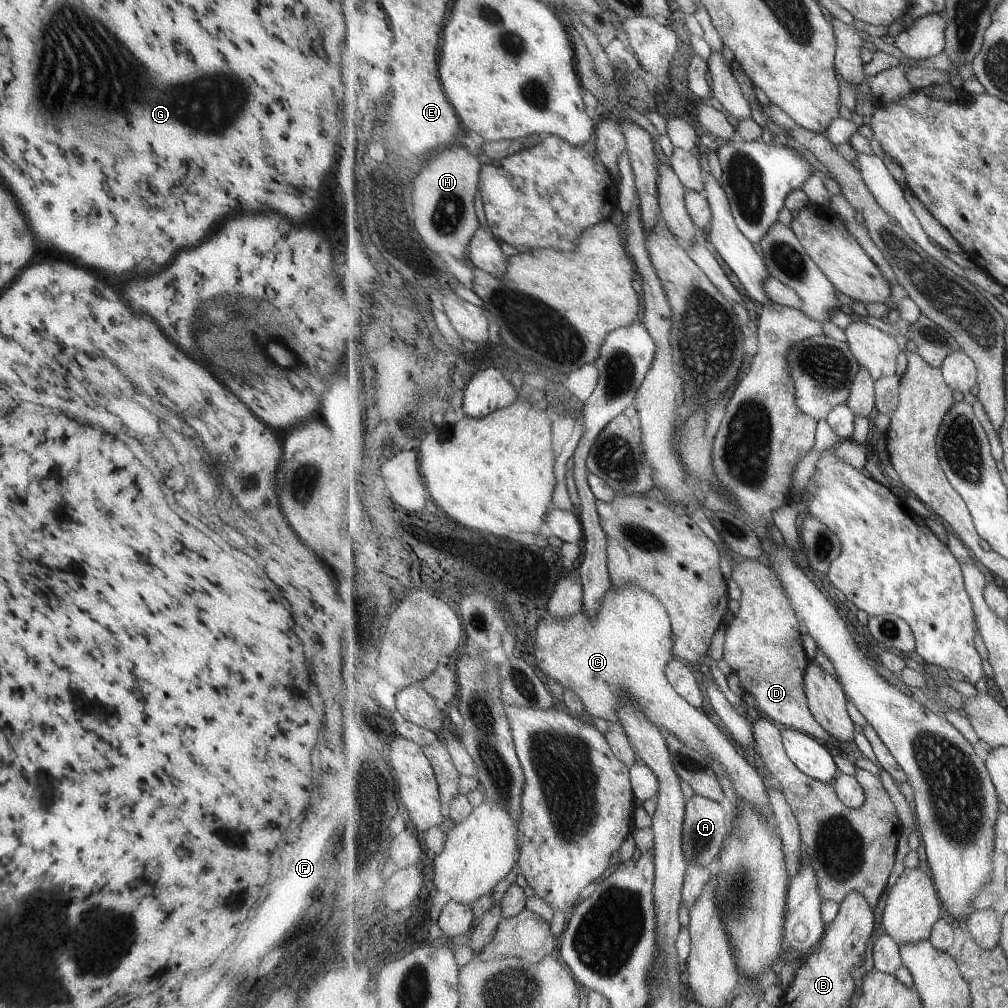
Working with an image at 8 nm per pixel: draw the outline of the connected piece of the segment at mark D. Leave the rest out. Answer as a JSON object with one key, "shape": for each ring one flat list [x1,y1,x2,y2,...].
{"shape":[[745,560,733,566,731,578,741,588,741,608,733,621,727,626,723,659,731,666,732,672,741,680,741,684,749,694,753,694,756,701,756,710,770,718,783,728,792,728,805,731,816,739,824,742,831,740,830,734,824,730,820,722,813,716,808,696,805,692,805,671,810,660,803,648,803,638,799,630,796,610,792,600,788,597,780,576,764,560]]}

